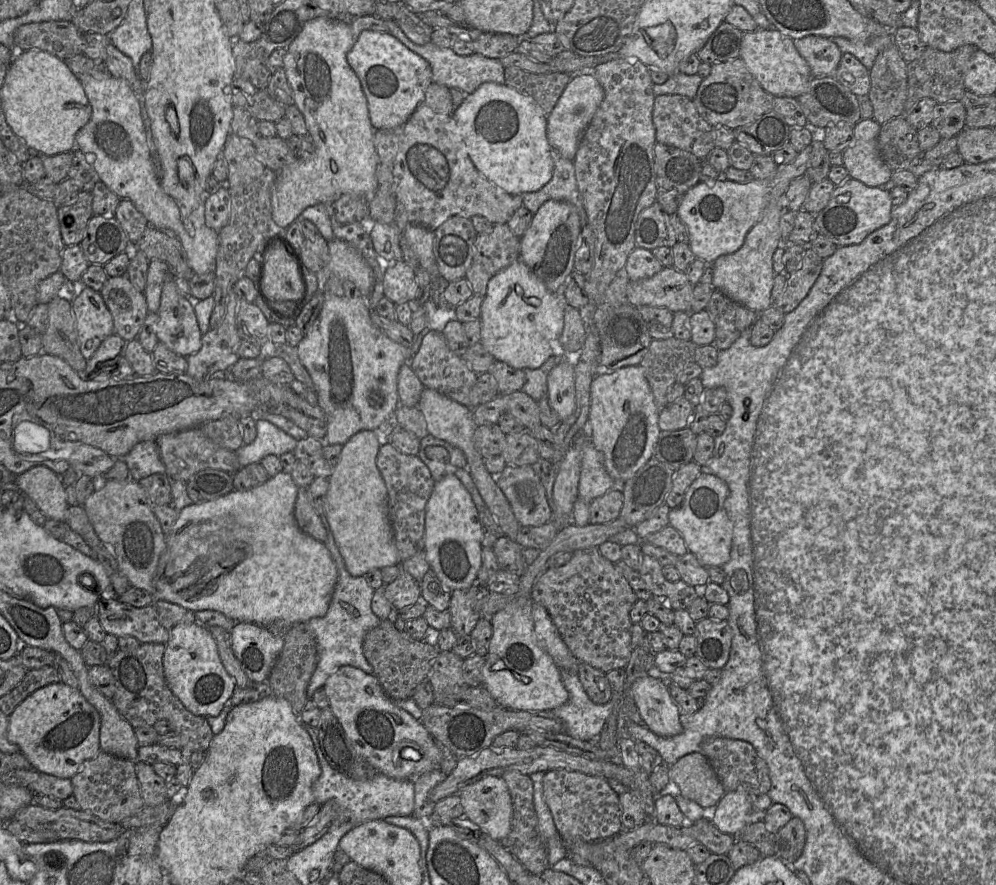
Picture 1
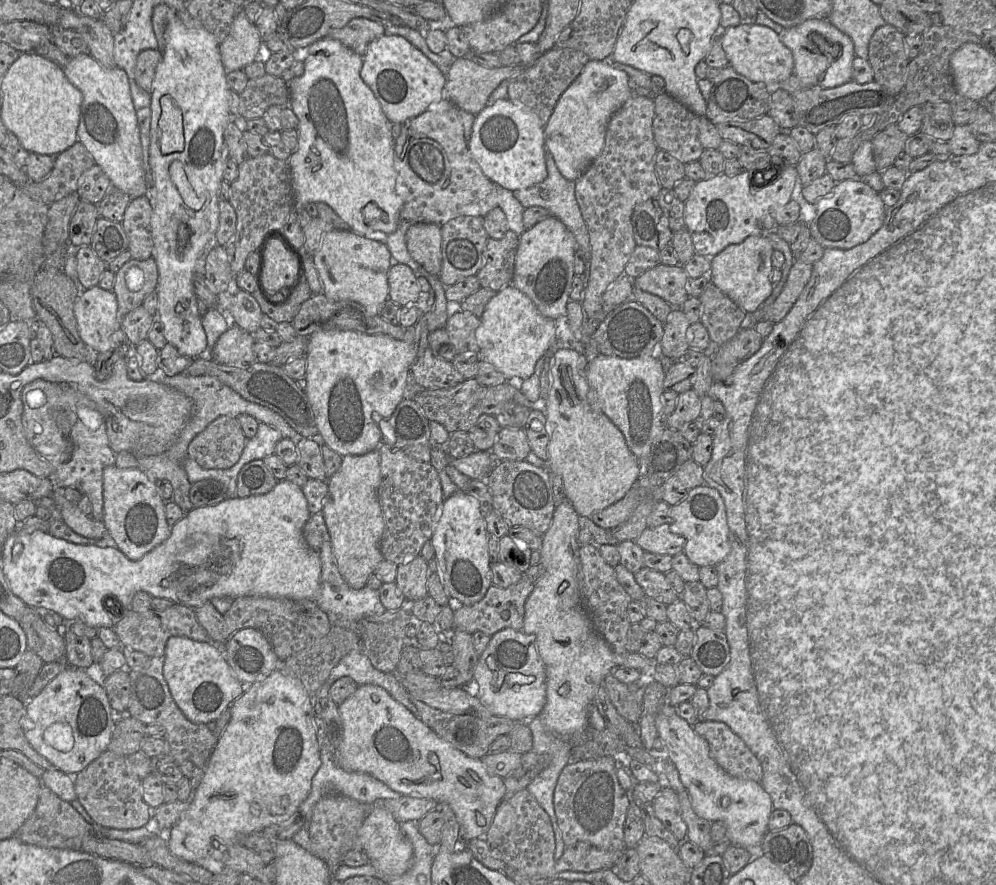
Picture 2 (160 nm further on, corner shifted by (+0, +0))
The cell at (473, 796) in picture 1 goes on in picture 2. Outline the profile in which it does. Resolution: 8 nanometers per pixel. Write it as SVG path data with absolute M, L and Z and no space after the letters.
M358 686L355 692L338 706L338 711L342 722L342 741L335 755L341 768L369 774L402 796L419 796L431 798L437 803L447 803L456 815L463 841L485 836L505 798L503 778L490 773L480 759L467 756L443 740L380 686Z

